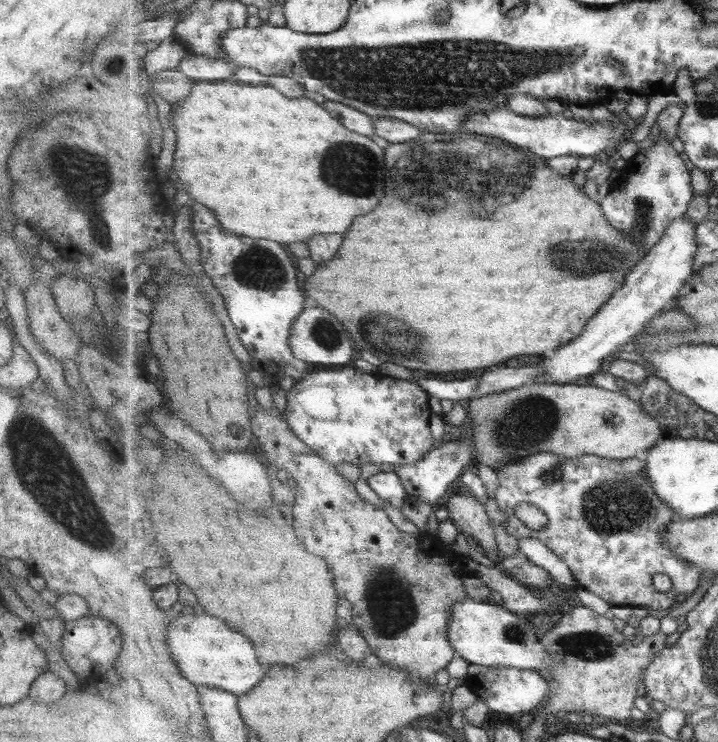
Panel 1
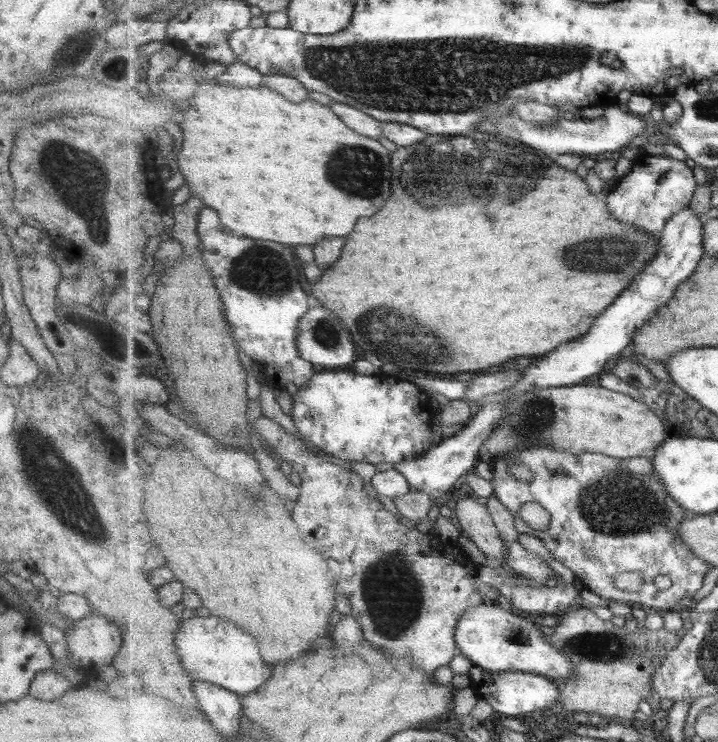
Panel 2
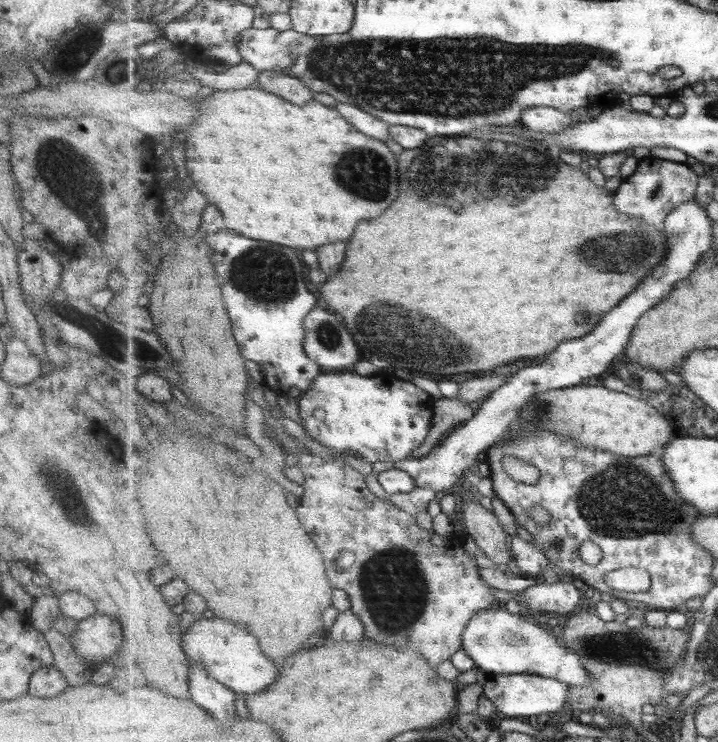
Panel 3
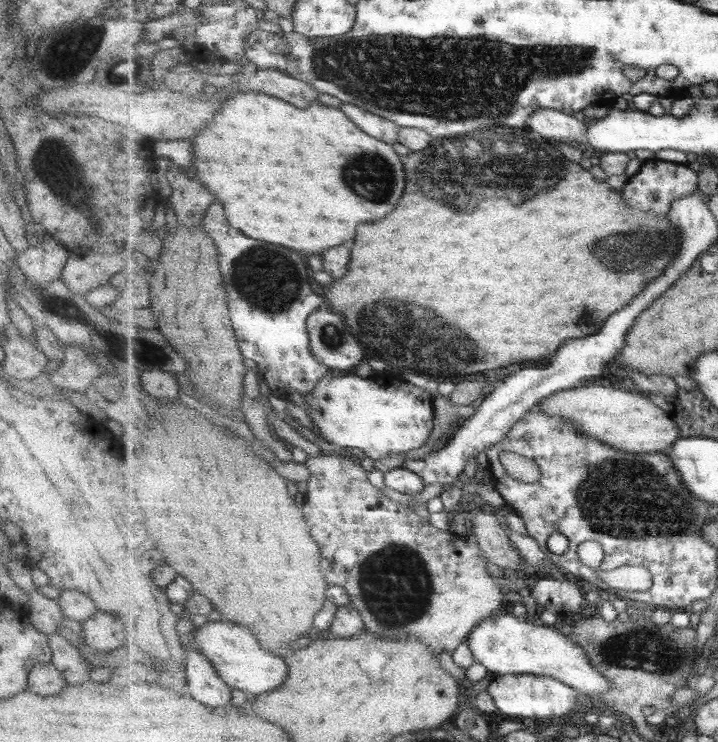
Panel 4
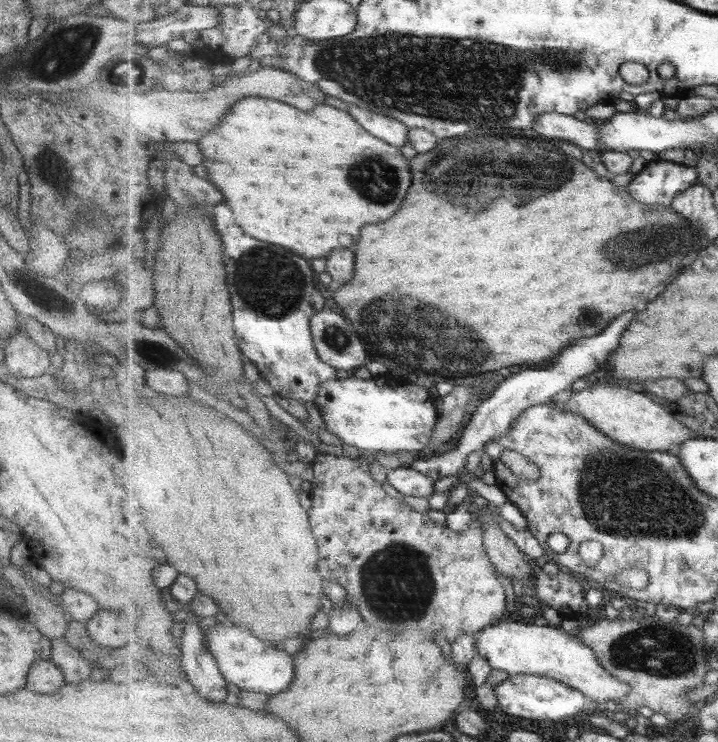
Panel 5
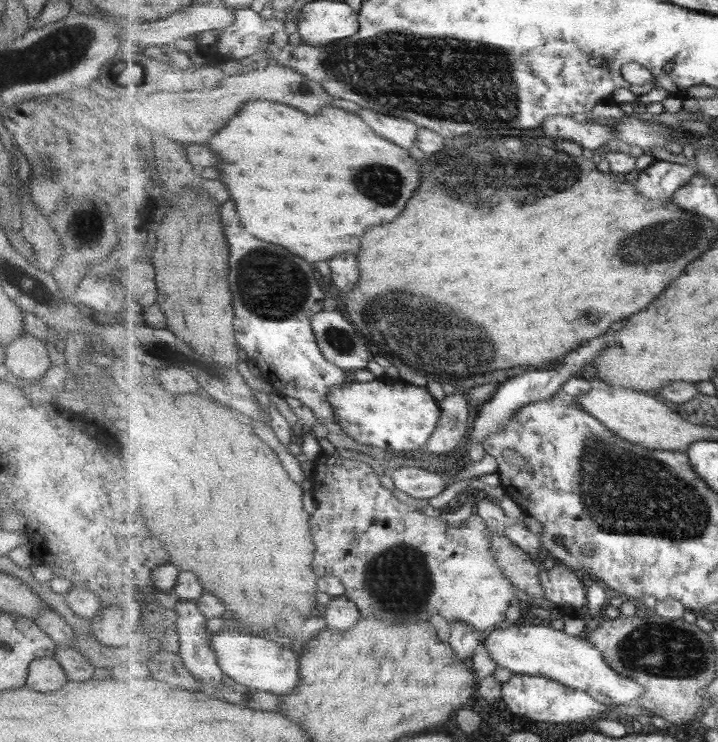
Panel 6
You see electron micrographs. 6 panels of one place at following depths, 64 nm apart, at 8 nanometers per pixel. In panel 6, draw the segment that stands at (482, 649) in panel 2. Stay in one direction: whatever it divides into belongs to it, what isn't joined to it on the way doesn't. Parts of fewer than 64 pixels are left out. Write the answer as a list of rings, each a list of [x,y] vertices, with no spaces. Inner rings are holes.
[[[513,624],[507,628],[495,628],[483,642],[491,658],[497,666],[507,668],[517,675],[542,676],[560,682],[569,688],[577,689],[593,696],[595,700],[608,706],[635,705],[637,700],[645,694],[645,687],[637,683],[635,679],[624,677],[613,669],[612,665],[605,660],[601,649],[591,644],[591,641],[583,637],[569,636],[565,631],[554,630],[547,624],[521,625]]]

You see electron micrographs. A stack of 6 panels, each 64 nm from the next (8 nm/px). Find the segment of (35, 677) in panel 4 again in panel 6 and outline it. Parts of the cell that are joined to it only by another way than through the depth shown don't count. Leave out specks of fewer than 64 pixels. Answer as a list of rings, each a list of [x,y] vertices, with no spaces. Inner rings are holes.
[[[51,656],[36,658],[29,663],[24,686],[44,693],[61,688],[67,681],[61,665]]]

